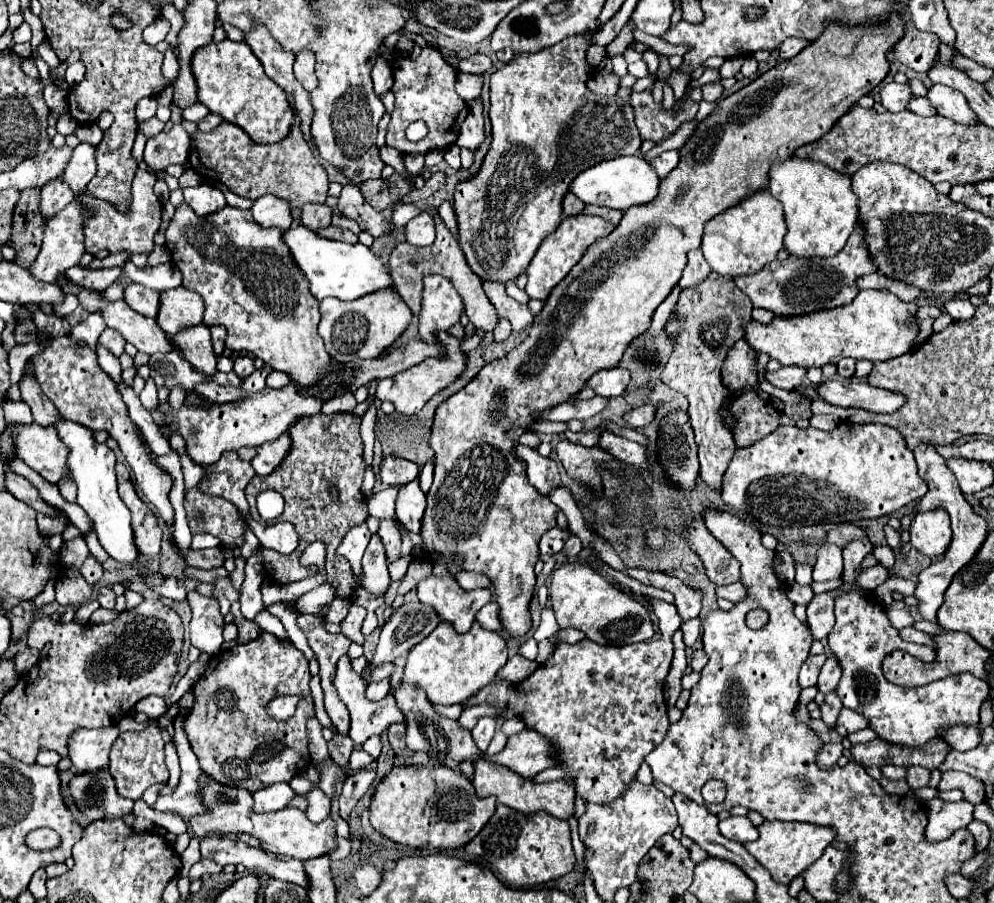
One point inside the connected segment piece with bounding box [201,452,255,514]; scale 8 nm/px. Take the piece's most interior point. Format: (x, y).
(227, 478)

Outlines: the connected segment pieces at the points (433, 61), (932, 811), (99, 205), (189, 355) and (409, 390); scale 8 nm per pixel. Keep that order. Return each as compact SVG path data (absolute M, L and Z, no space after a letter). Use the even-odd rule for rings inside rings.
M423 48L421 56L417 60L397 54L391 68L393 68L393 78L395 78L395 84L391 88L391 92L395 94L395 110L391 112L391 122L389 122L389 130L387 130L387 146L393 146L403 154L419 154L419 152L425 154L429 150L445 148L445 146L453 144L457 140L461 122L467 116L467 104L455 92L455 78L457 78L455 68L451 68L435 48ZM433 84L441 84L441 92L431 92ZM413 120L425 120L425 124L429 128L427 138L423 138L419 142L407 140L405 128Z
M933 798L927 802L929 824L925 828L925 838L929 842L947 840L955 830L967 828L973 822L973 804L967 800L945 802Z
M137 170L133 178L133 188L131 188L131 208L129 212L117 212L113 206L103 206L103 200L89 198L81 194L77 200L93 214L87 224L85 224L85 248L91 254L97 254L99 250L107 250L109 254L117 252L127 252L129 256L133 254L149 254L155 246L153 238L159 230L161 222L161 202L153 194L153 184L157 176L149 170Z
M197 324L197 328L187 328L187 332L177 332L173 342L181 348L183 356L191 366L203 374L215 374L217 358L211 348L211 334L205 324Z
M441 332L439 338L441 338L441 344L447 348L445 358L427 358L421 364L415 364L405 372L399 372L399 374L395 374L391 378L379 380L377 390L375 390L375 398L381 400L381 402L391 402L399 414L411 416L411 414L421 412L421 408L427 404L427 400L431 400L439 390L449 386L463 372L467 356L459 348L461 340L457 340L455 336L451 336L447 332Z

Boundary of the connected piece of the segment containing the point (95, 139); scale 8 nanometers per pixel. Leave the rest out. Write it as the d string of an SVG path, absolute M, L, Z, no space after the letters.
M96 123L79 124L76 127L74 134L81 143L89 143L93 146L99 144L103 138L103 131Z

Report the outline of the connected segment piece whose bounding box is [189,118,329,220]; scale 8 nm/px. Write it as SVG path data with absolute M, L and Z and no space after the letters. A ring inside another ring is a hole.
M297 118L289 136L275 144L253 144L244 130L230 122L221 122L207 134L197 132L191 136L189 164L203 178L225 184L233 194L241 198L257 200L263 194L275 194L277 198L287 200L293 220L301 220L301 208L309 200L321 202L321 198L327 198L329 190L327 172L303 140Z

